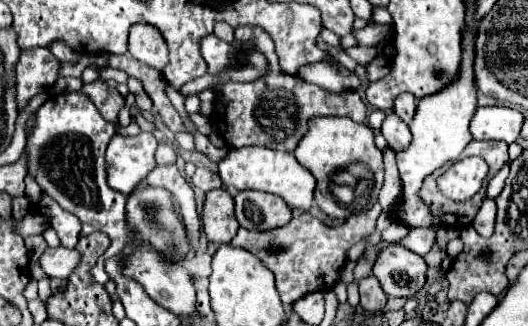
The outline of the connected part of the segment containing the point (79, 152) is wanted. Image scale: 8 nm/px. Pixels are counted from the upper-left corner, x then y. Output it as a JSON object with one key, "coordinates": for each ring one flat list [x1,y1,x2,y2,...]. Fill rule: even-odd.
{"coordinates":[[59,93,49,97,37,111,37,125,27,139,29,173,35,175,41,189,57,199,57,203,79,217,85,235,101,231,111,239,109,249,97,259,91,269,91,279,105,285,109,277,103,271,105,259,119,255,121,247,133,243,133,233,125,223,125,195,107,185,105,149,111,137,117,133,113,123,101,119,97,107,89,101,87,93]]}

